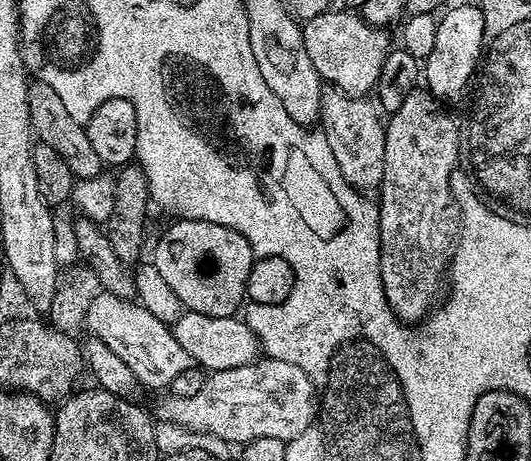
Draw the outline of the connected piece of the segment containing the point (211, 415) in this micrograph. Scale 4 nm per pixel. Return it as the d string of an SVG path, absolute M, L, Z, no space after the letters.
M268 357L239 365L239 369L206 374L203 389L199 389L195 397L166 394L164 398L158 401L155 410L160 422L174 423L189 431L202 431L232 445L244 445L259 437L294 439L314 426L319 415L319 391L307 373L295 369L295 365L287 365L287 361Z

